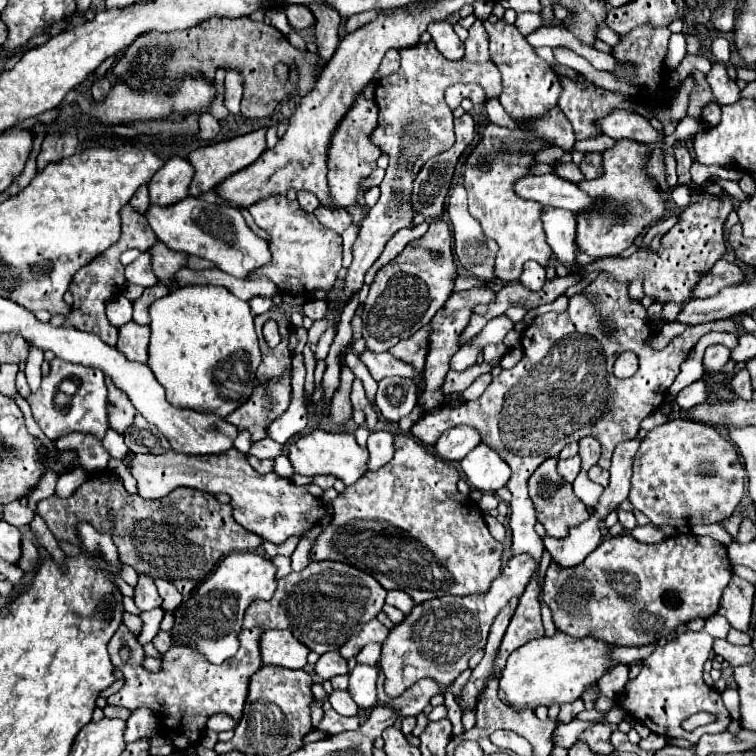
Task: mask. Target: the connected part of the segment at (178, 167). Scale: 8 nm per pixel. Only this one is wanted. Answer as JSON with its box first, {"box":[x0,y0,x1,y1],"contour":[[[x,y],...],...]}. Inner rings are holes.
{"box":[148,157,194,207],"contour":[[[180,157],[168,159],[164,167],[158,169],[152,181],[148,183],[150,205],[166,207],[188,197],[188,185],[192,181],[192,175],[194,175],[194,169],[186,159],[180,159]]]}

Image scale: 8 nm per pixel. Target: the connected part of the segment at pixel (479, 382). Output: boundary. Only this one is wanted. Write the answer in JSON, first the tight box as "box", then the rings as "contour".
{"box":[462,375,492,401],"contour":[[[480,375],[464,393],[462,393],[462,397],[466,399],[466,401],[472,401],[472,399],[478,399],[484,391],[486,391],[486,387],[490,385],[490,381],[492,381],[492,375]]]}

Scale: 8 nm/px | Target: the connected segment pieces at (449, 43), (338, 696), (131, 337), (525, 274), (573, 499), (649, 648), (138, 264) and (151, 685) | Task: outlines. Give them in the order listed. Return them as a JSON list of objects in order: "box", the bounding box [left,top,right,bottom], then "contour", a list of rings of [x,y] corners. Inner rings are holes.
[{"box":[428,21,464,59],"contour":[[[438,21],[428,25],[428,33],[432,35],[432,41],[436,43],[436,49],[446,57],[446,59],[460,59],[464,55],[464,45],[454,33],[452,25],[448,21]]]},{"box":[328,691,358,717],"contour":[[[334,691],[334,693],[330,695],[328,701],[330,701],[332,709],[334,709],[336,713],[340,713],[340,715],[348,715],[348,717],[358,715],[356,703],[354,703],[352,697],[348,695],[348,691]]]},{"box":[116,321,150,363],"contour":[[[130,321],[118,329],[116,349],[122,355],[126,355],[128,361],[148,363],[148,339],[150,339],[150,327]]]},{"box":[518,261,546,291],"contour":[[[536,261],[524,263],[524,269],[522,269],[522,275],[520,275],[518,283],[522,283],[522,287],[528,287],[532,291],[540,291],[540,287],[546,283],[544,267],[538,265]]]},{"box":[528,457,590,539],"contour":[[[558,457],[546,459],[528,479],[528,491],[530,491],[530,499],[536,507],[536,519],[544,525],[546,535],[552,535],[556,539],[562,539],[564,535],[568,535],[570,527],[586,521],[590,517],[586,505],[572,493],[572,485],[564,483],[564,479],[560,479],[558,471],[556,471],[556,463]]]},{"box":[612,645,656,663],"contour":[[[644,645],[644,647],[614,647],[612,651],[612,659],[618,659],[620,663],[632,663],[638,659],[646,659],[648,655],[652,655],[656,645]]]},{"box":[126,253,158,287],"contour":[[[142,253],[134,263],[130,263],[126,267],[126,279],[140,287],[152,287],[154,283],[158,283],[152,271],[152,257],[148,253]]]},{"box":[108,625,264,751],"contour":[[[122,625],[114,637],[110,639],[108,651],[114,667],[118,667],[124,673],[124,687],[108,697],[110,705],[122,705],[130,711],[138,707],[148,707],[156,715],[160,715],[162,723],[178,723],[170,729],[172,745],[182,751],[192,743],[198,743],[202,729],[206,727],[206,721],[214,713],[226,713],[233,719],[240,719],[243,715],[244,701],[248,695],[248,681],[250,675],[254,675],[262,667],[260,657],[260,635],[264,629],[244,629],[240,633],[240,649],[232,659],[226,659],[220,665],[208,663],[198,651],[192,651],[188,647],[170,647],[170,651],[164,655],[164,667],[158,673],[146,671],[140,661],[144,659],[144,649],[138,643],[138,639]],[[128,647],[130,649],[130,661],[124,661],[120,657],[120,651]]]}]

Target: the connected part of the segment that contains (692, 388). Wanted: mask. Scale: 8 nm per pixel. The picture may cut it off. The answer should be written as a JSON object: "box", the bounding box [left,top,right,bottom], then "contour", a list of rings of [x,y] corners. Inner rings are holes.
{"box":[674,379,708,411],"contour":[[[700,379],[700,381],[694,381],[692,385],[684,387],[684,389],[676,395],[674,401],[676,401],[676,405],[678,405],[680,409],[688,411],[688,409],[704,403],[706,397],[708,397],[708,385]]]}

